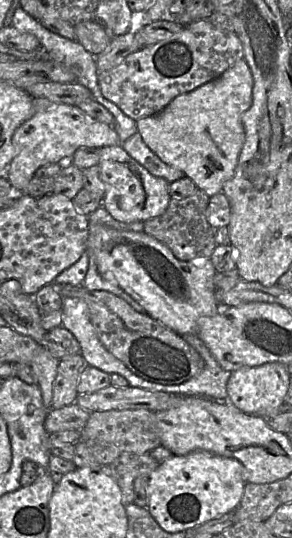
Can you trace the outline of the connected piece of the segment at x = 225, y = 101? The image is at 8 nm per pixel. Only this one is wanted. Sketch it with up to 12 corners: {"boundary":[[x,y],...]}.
{"boundary":[[244,58],[138,119],[209,197],[235,173],[252,105]]}

